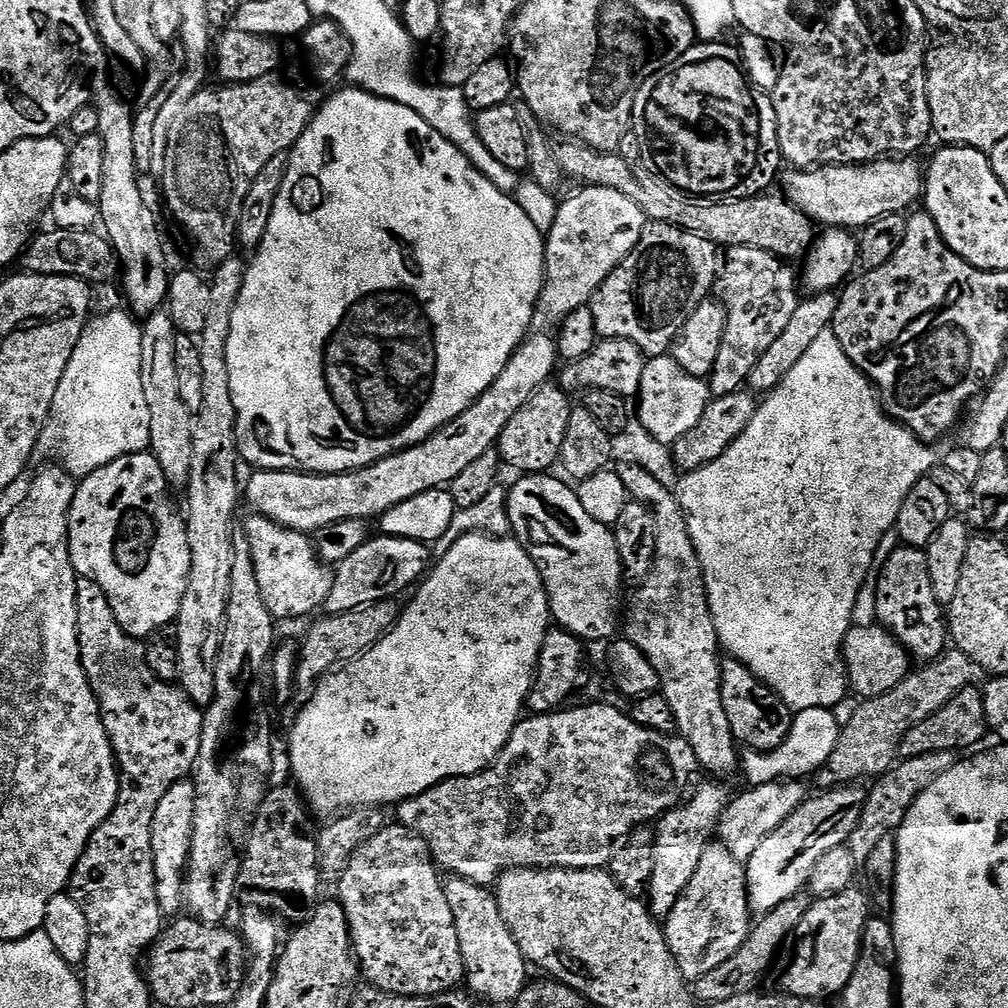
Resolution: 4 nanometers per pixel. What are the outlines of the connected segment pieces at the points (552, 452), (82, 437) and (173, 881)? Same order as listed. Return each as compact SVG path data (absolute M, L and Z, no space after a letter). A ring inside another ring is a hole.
M549 382L540 387L537 392L506 422L506 430L502 430L498 451L501 461L512 468L517 468L520 474L544 474L552 467L557 467L562 450L562 438L566 438L566 422L570 422L570 414L574 407L570 402L569 393L560 387L559 383Z
M108 310L105 316L93 315L88 323L84 325L84 332L80 335L80 340L76 344L74 354L66 366L66 374L62 374L62 382L54 394L52 414L48 417L48 422L44 425L44 430L41 432L38 441L41 449L45 448L50 455L57 456L60 459L57 460L59 467L70 470L71 475L76 478L83 478L94 474L94 470L104 468L107 464L122 458L125 454L143 452L150 442L150 410L145 406L144 395L142 394L142 338L140 337L142 328L127 311L124 311L125 313L116 311L120 310Z
M180 781L163 795L154 810L151 824L152 857L156 875L156 893L161 917L176 918L181 915L184 904L184 874L188 866L190 842L193 834L193 810L195 787L187 781Z

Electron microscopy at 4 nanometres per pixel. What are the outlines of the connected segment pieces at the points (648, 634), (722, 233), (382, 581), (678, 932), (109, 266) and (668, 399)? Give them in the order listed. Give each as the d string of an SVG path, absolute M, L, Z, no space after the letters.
M620 464L618 471L622 486L628 491L629 497L637 504L643 504L652 513L654 522L654 558L652 569L643 577L640 589L628 608L628 617L623 617L623 635L642 650L644 657L656 672L659 691L670 702L670 710L676 719L676 732L680 739L687 742L691 755L709 772L709 777L724 778L740 767L740 752L736 740L730 730L730 718L726 718L726 710L722 706L722 690L720 674L722 656L720 640L714 630L714 622L708 605L708 595L704 585L702 566L698 558L698 550L694 550L694 542L690 538L690 530L686 526L686 518L680 509L677 493L671 487L658 482L648 474L642 466Z
M564 142L556 150L554 148L554 157L559 171L565 177L572 180L581 180L579 183L584 186L594 188L609 188L618 190L638 204L644 211L645 217L654 224L669 224L683 232L698 234L706 238L712 244L729 248L757 248L771 252L773 256L785 261L793 262L799 258L807 257L813 243L812 228L814 222L802 210L798 210L783 195L777 196L748 196L745 200L736 200L731 204L728 198L693 198L678 188L673 188L671 184L665 182L659 175L640 177L635 167L628 164L623 158L615 152L595 152L590 148L581 146L576 142Z
M373 535L362 546L358 546L358 550L350 554L350 558L335 565L330 594L326 598L323 611L327 615L337 616L379 600L399 597L403 588L411 589L429 568L430 548L427 543L398 536Z
M712 846L702 854L702 862L694 878L690 878L682 898L678 898L674 910L670 910L662 927L670 954L674 954L674 962L678 962L678 970L682 970L685 980L695 982L702 978L702 974L710 974L714 966L722 966L726 958L733 956L743 946L753 923L754 912L749 903L745 865L735 860L723 847Z
M56 228L52 232L33 235L22 253L22 263L33 276L73 276L85 280L89 286L104 286L112 275L117 275L116 251L99 231L72 231Z
M670 354L649 357L644 363L641 386L636 395L636 418L654 440L671 447L698 424L711 398L707 381L686 374Z

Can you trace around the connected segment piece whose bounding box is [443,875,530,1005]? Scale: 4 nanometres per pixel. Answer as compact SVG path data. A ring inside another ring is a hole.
M458 875L445 879L443 886L446 902L450 902L450 910L454 914L454 926L458 930L467 991L473 997L481 996L492 1004L511 1005L520 999L530 977L524 973L526 961L518 942L514 942L514 934L510 934L506 922L502 922L502 910L498 910L495 895L487 887Z

